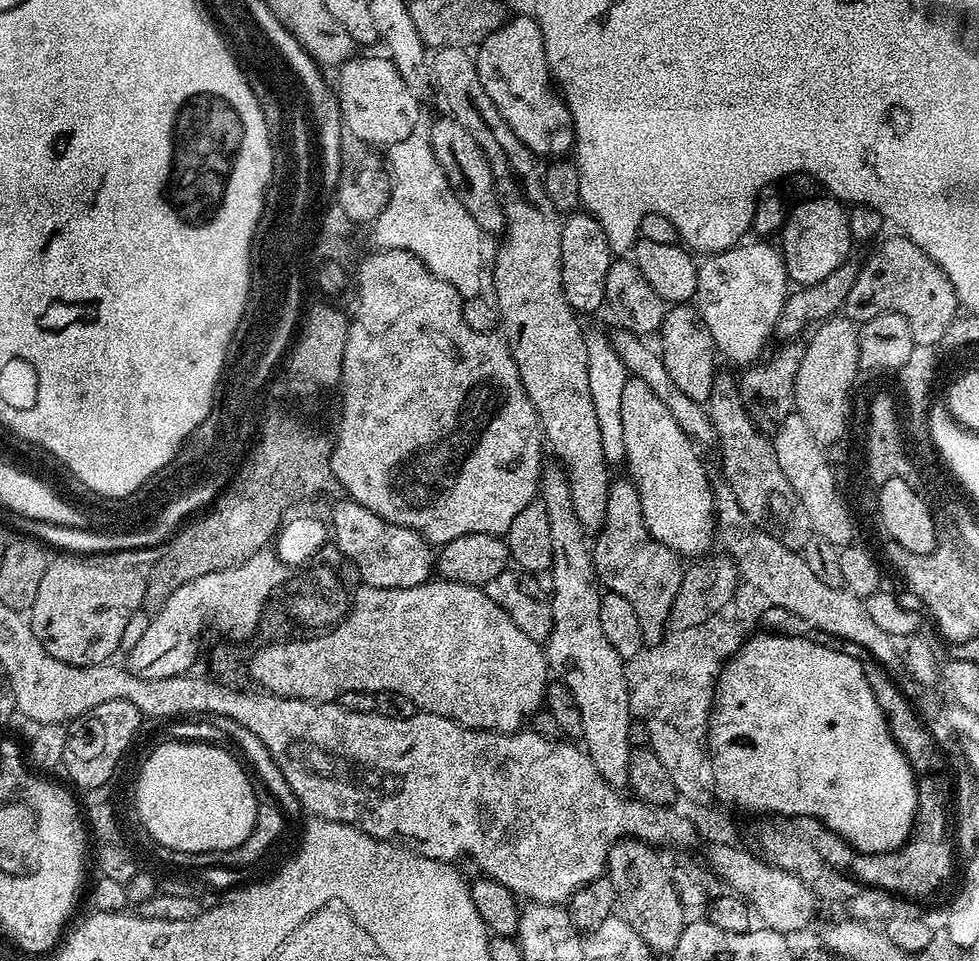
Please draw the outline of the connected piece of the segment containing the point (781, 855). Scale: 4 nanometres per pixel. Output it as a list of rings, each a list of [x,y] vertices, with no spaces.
[[[813,816],[775,817],[765,820],[768,821],[761,824],[756,834],[759,853],[768,864],[802,878],[823,903],[826,901],[842,906],[858,893],[861,885],[845,872],[854,855],[853,849],[836,832],[829,830]]]

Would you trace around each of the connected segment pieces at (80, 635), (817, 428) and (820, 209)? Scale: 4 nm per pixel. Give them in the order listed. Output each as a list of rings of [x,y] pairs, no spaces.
[[[53,555],[46,566],[46,574],[42,574],[38,598],[34,598],[30,609],[32,629],[43,642],[44,649],[62,662],[74,666],[107,664],[115,657],[112,656],[115,652],[121,651],[122,634],[126,634],[130,618],[134,618],[141,611],[146,590],[145,573],[135,567],[106,570],[105,567],[92,564],[91,559],[81,558],[79,555]]]
[[[843,314],[829,316],[815,325],[808,344],[803,345],[804,353],[798,362],[798,374],[794,378],[795,412],[808,421],[808,427],[815,432],[817,440],[832,441],[844,429],[844,406],[850,386],[858,384],[856,372],[861,371],[856,321]]]
[[[828,194],[801,200],[788,213],[788,221],[778,236],[778,248],[784,257],[785,270],[793,285],[822,282],[849,259],[854,241],[848,225],[848,212],[841,201]]]

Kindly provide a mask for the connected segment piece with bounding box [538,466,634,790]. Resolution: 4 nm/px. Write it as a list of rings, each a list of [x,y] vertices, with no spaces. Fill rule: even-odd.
[[[545,467],[540,473],[540,487],[538,498],[546,506],[546,514],[550,518],[550,546],[552,547],[552,588],[550,584],[550,599],[552,602],[552,629],[546,641],[546,655],[551,675],[559,683],[564,684],[566,690],[573,695],[579,713],[582,714],[582,747],[587,752],[590,762],[594,762],[594,770],[602,774],[602,778],[610,787],[617,790],[628,788],[628,763],[632,747],[628,741],[630,726],[634,719],[632,707],[628,704],[628,687],[624,665],[626,660],[619,656],[606,640],[602,632],[599,617],[602,585],[596,578],[596,567],[592,564],[592,549],[590,540],[586,537],[586,530],[578,522],[578,514],[574,514],[574,502],[570,498],[568,478],[564,469]]]

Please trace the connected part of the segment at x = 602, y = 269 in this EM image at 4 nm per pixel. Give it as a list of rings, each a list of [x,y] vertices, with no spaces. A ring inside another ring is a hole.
[[[577,210],[563,221],[562,290],[573,312],[596,312],[605,307],[606,270],[610,270],[614,259],[612,247],[602,226],[588,212]]]

